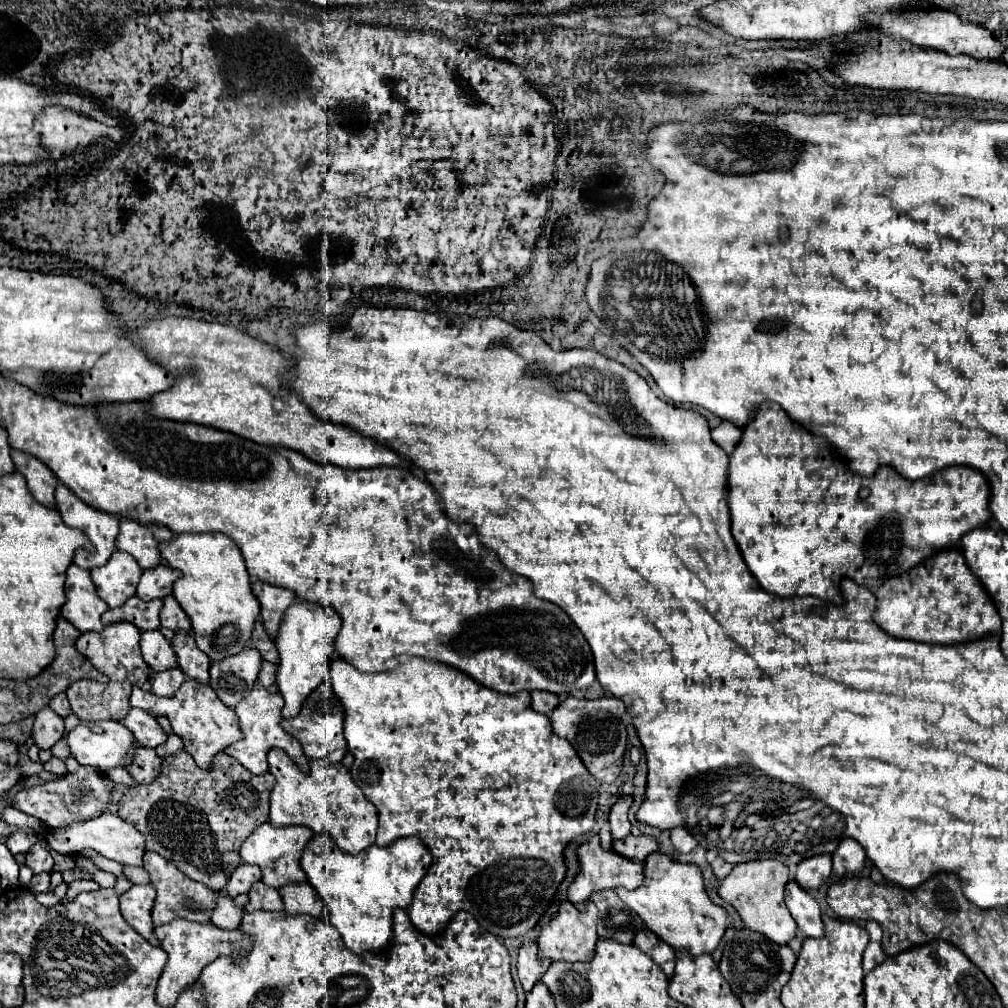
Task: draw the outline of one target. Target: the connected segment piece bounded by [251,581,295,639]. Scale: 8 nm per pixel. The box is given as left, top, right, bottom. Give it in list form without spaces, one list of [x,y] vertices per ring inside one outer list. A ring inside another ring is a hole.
[[[253,581],[251,589],[261,605],[261,619],[265,623],[265,629],[271,635],[271,639],[275,639],[279,633],[279,625],[283,621],[283,613],[293,603],[295,595],[289,589],[267,585],[263,581]]]

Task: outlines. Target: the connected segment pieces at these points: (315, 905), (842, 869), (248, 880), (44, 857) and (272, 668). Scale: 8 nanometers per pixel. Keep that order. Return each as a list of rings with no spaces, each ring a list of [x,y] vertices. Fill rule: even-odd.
[[[287,883],[279,887],[279,893],[283,897],[283,905],[287,913],[309,913],[313,917],[323,915],[323,901],[319,901],[319,895],[315,889],[311,889],[309,883]]]
[[[843,839],[833,853],[833,873],[837,877],[859,877],[865,869],[865,849],[851,839]]]
[[[241,863],[241,865],[231,873],[225,891],[227,891],[227,895],[237,897],[239,893],[247,893],[247,891],[251,889],[251,885],[253,885],[255,881],[259,881],[259,879],[261,879],[261,869],[259,869],[259,867]]]
[[[35,843],[25,857],[25,865],[29,865],[33,869],[33,873],[53,871],[53,857],[51,857],[49,849],[45,849],[41,843]]]
[[[261,663],[261,671],[259,671],[259,681],[263,683],[265,689],[269,689],[269,693],[277,693],[277,683],[275,683],[275,675],[277,675],[277,665],[275,663]]]

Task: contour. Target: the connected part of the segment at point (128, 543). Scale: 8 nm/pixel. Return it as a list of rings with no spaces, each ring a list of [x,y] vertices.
[[[121,517],[121,531],[117,535],[117,549],[127,551],[143,569],[151,569],[161,563],[157,545],[169,541],[173,533],[165,525],[139,523],[131,517]]]

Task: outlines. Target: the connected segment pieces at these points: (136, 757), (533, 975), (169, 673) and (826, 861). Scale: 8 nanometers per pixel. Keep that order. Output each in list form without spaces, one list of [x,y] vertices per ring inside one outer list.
[[[135,745],[131,763],[125,769],[137,783],[151,783],[161,771],[161,757],[155,753],[155,749],[143,749],[141,745]]]
[[[525,941],[519,951],[517,951],[517,975],[519,981],[525,989],[525,993],[529,993],[533,989],[533,985],[541,979],[541,975],[547,971],[547,967],[551,965],[551,961],[547,961],[547,957],[539,957],[537,955],[537,945],[535,941]]]
[[[171,667],[165,673],[151,673],[151,677],[149,677],[151,691],[155,695],[163,695],[163,697],[171,697],[183,681],[185,681],[185,673],[179,667]]]
[[[817,855],[797,865],[797,883],[803,889],[817,889],[831,877],[831,855]]]

